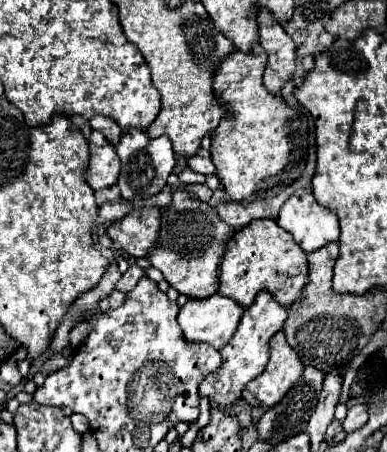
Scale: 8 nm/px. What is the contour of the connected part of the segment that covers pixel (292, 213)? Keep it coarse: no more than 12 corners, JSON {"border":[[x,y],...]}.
{"border":[[307,188],[281,206],[277,224],[309,254],[339,238],[339,218]]}

